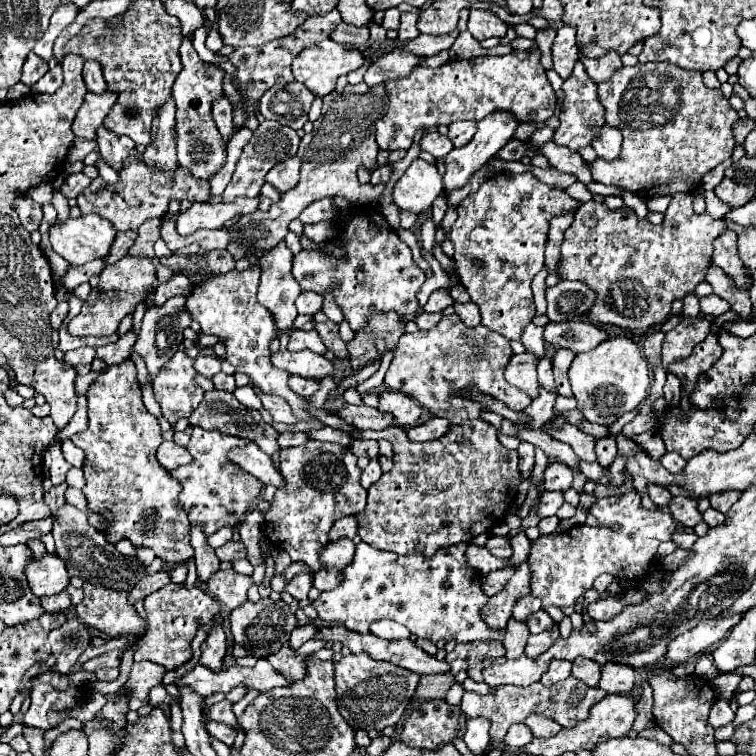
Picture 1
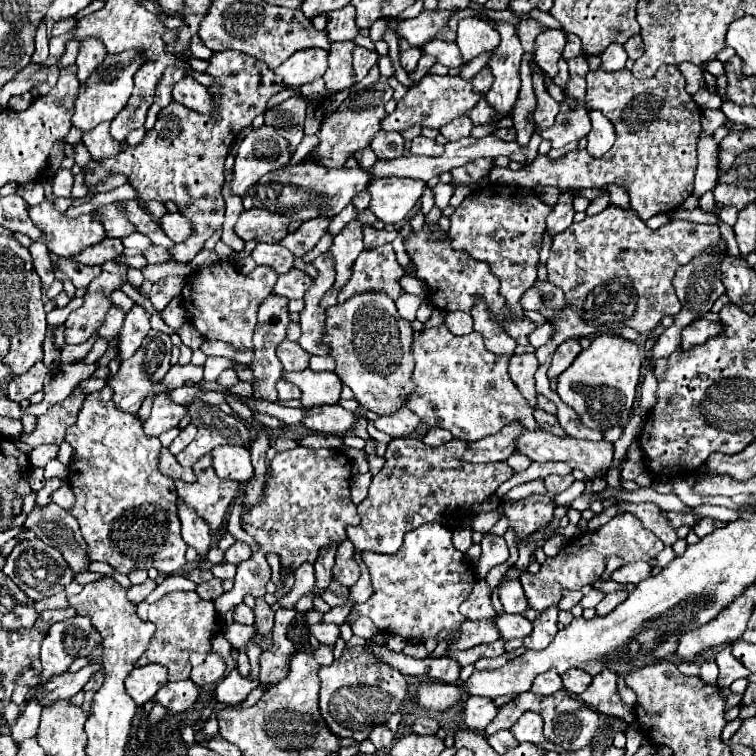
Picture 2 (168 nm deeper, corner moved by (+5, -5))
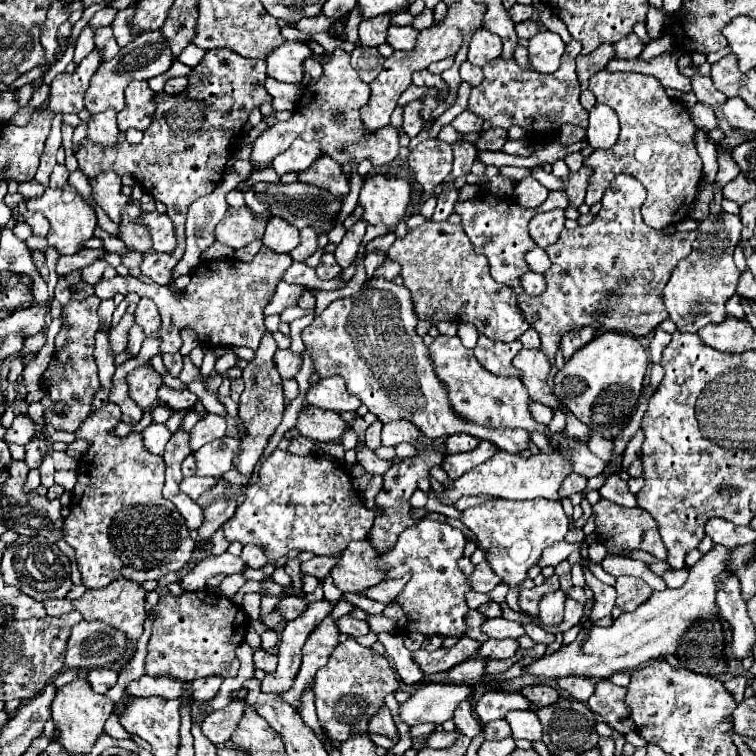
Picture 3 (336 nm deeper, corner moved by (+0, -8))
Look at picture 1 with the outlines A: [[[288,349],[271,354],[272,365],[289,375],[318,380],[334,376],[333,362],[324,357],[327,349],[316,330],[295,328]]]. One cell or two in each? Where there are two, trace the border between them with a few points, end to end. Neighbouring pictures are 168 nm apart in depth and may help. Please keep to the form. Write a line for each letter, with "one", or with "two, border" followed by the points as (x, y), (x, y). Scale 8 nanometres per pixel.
A: two, border (287, 350), (296, 351), (307, 348), (323, 355)

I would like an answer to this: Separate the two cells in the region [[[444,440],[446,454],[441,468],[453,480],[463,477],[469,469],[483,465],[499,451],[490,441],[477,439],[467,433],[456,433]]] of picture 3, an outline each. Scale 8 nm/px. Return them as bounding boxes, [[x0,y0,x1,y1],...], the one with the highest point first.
[[445,433,481,454],[441,440,499,479]]

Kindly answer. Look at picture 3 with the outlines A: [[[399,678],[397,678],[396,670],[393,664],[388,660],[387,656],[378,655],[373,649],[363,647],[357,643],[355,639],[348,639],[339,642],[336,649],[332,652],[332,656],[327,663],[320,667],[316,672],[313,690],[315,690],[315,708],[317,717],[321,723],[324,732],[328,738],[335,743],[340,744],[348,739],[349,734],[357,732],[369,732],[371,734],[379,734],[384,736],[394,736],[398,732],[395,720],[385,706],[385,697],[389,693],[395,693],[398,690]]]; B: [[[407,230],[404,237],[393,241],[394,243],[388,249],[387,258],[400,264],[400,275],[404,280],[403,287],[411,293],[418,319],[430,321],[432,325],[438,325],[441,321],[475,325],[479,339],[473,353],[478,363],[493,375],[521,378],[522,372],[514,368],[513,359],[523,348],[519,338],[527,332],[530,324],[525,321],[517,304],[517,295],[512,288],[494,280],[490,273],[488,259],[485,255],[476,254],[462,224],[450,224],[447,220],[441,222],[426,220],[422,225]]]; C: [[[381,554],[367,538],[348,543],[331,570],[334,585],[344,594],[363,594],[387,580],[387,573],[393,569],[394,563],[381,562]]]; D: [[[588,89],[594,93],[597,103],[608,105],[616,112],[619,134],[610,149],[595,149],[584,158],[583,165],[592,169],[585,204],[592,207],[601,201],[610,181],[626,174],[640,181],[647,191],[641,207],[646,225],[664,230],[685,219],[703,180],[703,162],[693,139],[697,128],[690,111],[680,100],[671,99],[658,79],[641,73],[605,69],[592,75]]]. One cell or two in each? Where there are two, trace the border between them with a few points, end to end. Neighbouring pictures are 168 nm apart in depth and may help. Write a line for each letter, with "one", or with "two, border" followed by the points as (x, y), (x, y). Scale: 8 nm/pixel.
A: two, border (384, 706), (382, 705), (367, 720), (367, 731)
B: two, border (479, 335), (484, 334), (492, 339), (504, 342), (518, 340)
C: one
D: one

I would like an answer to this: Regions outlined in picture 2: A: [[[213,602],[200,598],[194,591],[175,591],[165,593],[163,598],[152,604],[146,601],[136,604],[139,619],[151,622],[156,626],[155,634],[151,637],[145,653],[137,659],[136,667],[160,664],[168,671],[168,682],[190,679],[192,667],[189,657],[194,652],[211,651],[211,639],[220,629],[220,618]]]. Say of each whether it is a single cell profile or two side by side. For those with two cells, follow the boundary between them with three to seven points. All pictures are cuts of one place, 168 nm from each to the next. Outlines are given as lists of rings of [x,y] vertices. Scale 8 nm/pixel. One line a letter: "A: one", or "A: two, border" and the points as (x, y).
A: one

